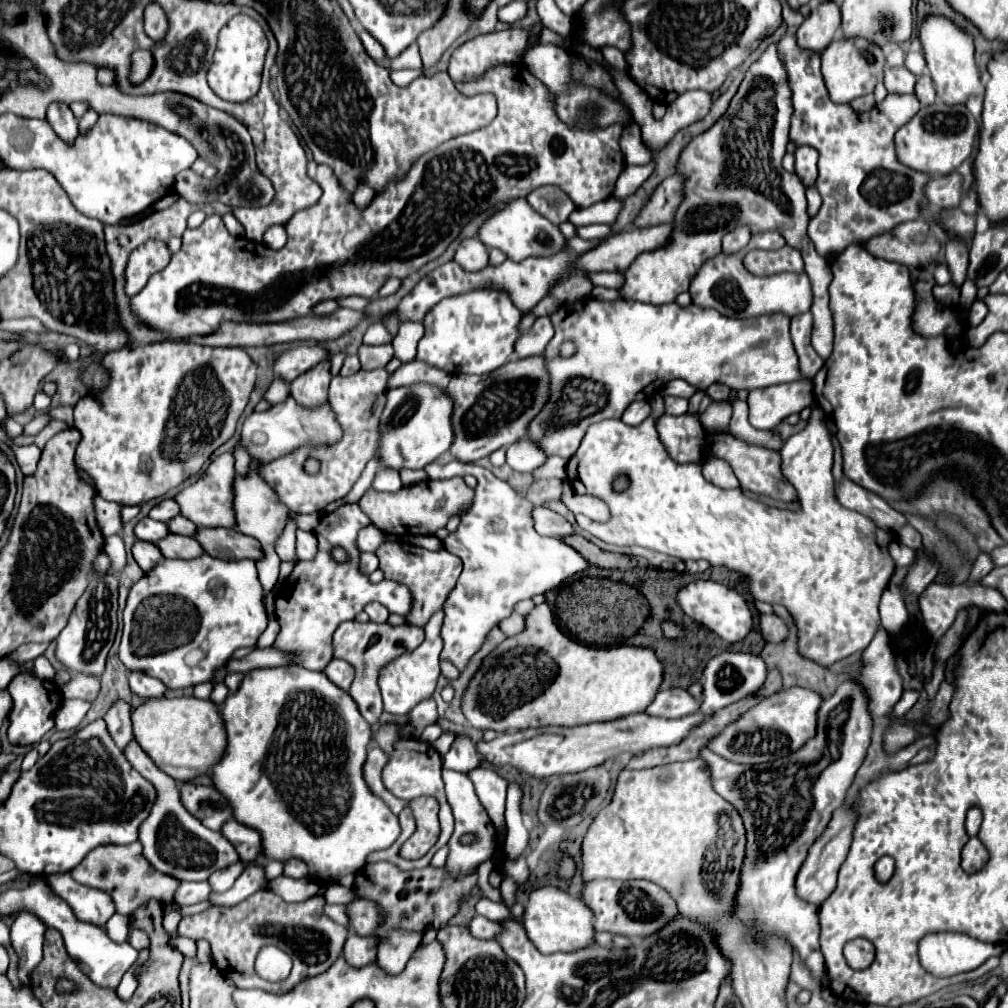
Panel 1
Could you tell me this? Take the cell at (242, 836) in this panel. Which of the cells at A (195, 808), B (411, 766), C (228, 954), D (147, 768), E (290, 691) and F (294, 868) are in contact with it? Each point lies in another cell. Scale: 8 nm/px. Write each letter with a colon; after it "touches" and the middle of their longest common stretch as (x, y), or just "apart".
A: touches (225, 822)
B: apart
C: apart
D: touches (231, 843)
E: touches (254, 830)
F: apart

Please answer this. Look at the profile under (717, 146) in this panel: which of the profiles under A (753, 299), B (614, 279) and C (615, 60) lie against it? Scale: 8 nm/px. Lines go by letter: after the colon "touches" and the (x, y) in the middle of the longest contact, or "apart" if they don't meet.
A: touches (700, 267)
B: touches (624, 282)
C: apart

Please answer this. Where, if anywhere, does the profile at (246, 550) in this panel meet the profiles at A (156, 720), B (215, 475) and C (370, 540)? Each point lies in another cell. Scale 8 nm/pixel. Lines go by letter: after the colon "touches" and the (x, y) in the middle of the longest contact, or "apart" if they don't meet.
A: apart
B: touches (218, 527)
C: apart

